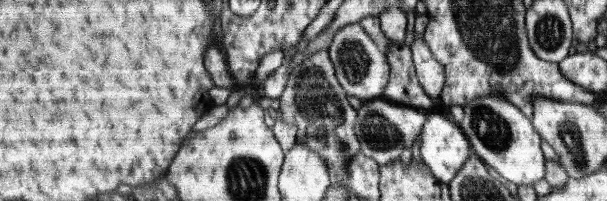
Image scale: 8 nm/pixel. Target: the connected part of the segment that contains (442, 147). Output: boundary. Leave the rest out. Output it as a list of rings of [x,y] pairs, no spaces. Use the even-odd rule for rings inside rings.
[[[427,113],[420,143],[423,164],[445,183],[460,172],[473,151],[459,124],[439,113]]]

